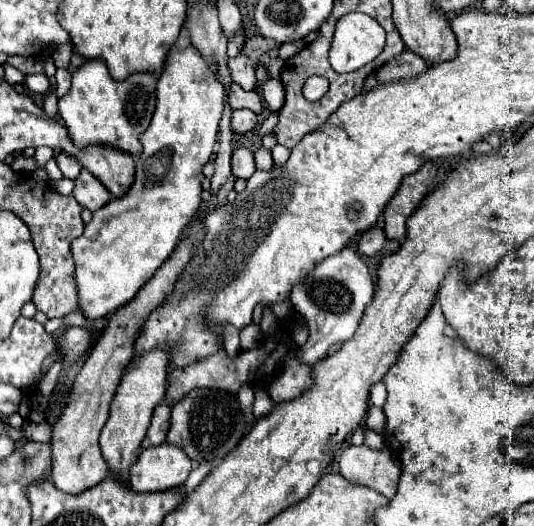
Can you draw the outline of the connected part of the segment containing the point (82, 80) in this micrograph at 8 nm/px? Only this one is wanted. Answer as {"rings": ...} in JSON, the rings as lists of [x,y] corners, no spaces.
{"rings":[[[88,59],[72,73],[70,91],[60,97],[58,111],[68,127],[72,141],[80,147],[92,143],[112,145],[126,153],[140,153],[140,133],[146,131],[156,109],[158,75],[152,71],[132,73],[124,81],[114,81],[102,59]]]}

